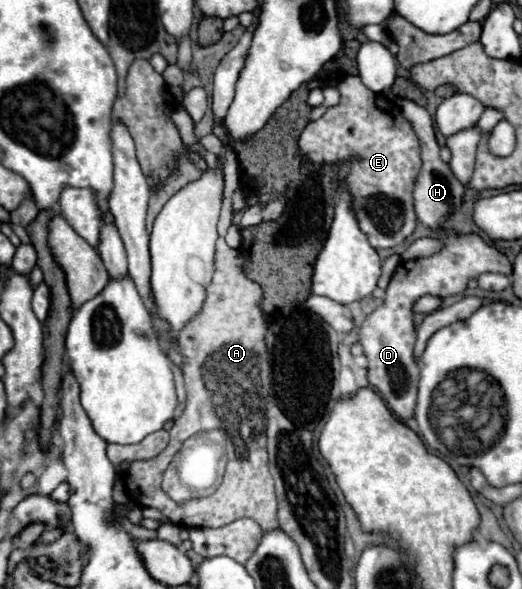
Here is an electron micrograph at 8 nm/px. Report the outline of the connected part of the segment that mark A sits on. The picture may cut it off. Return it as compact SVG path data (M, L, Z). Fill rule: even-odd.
M220 234L216 244L214 278L206 290L204 306L178 336L178 346L186 360L182 368L188 392L186 408L182 416L174 420L168 448L152 460L132 462L124 474L124 486L132 502L160 510L178 526L220 528L238 518L252 518L262 526L262 530L278 528L274 482L268 472L266 454L264 404L270 388L270 362L264 344L266 322L260 310L262 290L256 282L242 274L240 266L242 258L238 250L230 248ZM212 428L224 430L228 438L228 464L224 480L212 496L194 498L184 506L178 506L160 490L162 474L172 462L176 450L182 448L184 440L200 430Z

